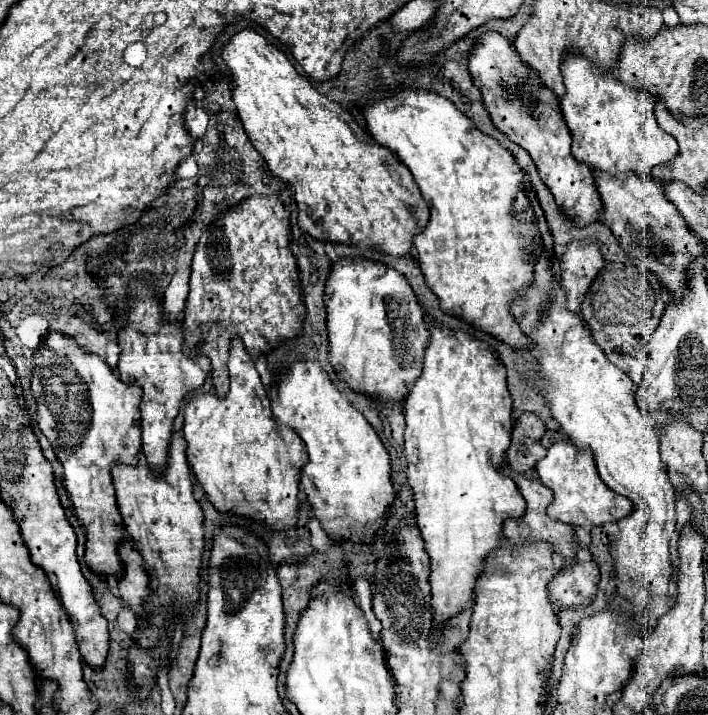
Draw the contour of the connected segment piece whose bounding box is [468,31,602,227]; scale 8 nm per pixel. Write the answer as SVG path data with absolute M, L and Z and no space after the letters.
M496 31L484 33L474 45L468 71L474 79L474 85L482 93L484 107L494 125L506 133L510 141L518 143L530 153L534 165L538 167L540 179L550 187L558 207L562 207L562 211L566 211L566 215L574 219L578 227L596 221L598 213L602 211L602 201L594 187L594 169L590 169L586 163L580 163L570 153L572 139L556 95L552 89L544 87L538 73L520 59L512 41Z

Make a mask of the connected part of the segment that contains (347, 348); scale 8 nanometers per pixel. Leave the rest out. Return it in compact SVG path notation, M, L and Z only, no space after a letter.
M340 257L330 267L324 303L328 309L328 361L338 371L340 379L346 381L354 391L362 391L386 403L404 399L422 371L422 357L430 337L430 331L422 319L422 307L406 277L388 265L370 261L366 257Z

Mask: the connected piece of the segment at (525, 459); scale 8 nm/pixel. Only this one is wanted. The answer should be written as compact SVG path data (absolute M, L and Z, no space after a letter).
M522 413L512 427L512 445L506 451L508 463L516 471L534 469L536 461L542 459L546 449L540 445L542 435L546 433L546 425L534 413Z

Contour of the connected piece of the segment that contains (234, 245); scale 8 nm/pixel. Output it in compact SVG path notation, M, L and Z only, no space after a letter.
M254 195L222 211L200 235L192 259L190 293L182 325L188 353L198 343L204 343L202 353L212 359L214 389L220 397L228 393L226 363L234 335L240 335L248 353L256 357L300 333L304 303L300 299L296 257L288 249L288 227L290 209L282 203L280 195Z

